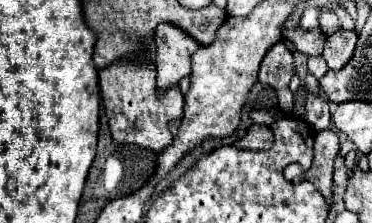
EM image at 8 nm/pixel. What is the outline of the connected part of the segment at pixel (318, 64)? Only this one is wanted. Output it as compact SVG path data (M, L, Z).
M322 56L308 57L308 71L317 79L320 79L328 70L326 61Z

